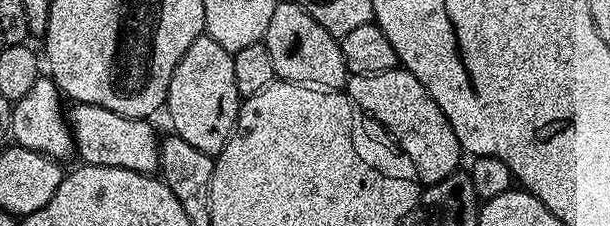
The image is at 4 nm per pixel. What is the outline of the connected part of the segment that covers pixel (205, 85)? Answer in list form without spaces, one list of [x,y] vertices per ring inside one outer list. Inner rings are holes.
[[[207,35],[195,38],[183,59],[179,59],[179,67],[175,67],[171,75],[169,93],[165,96],[172,132],[187,139],[198,151],[210,155],[221,153],[235,132],[242,100],[241,92],[235,87],[233,54]]]

